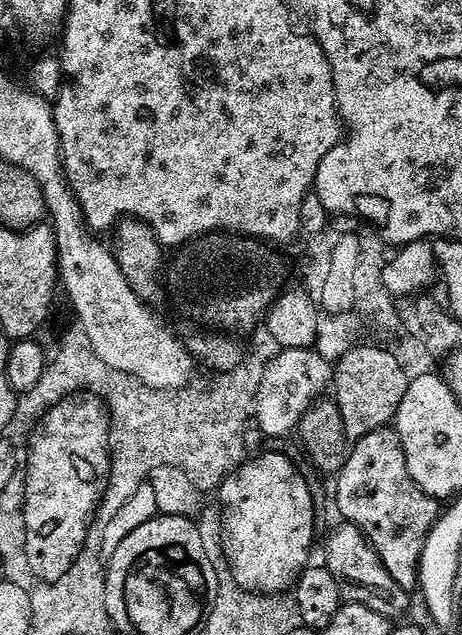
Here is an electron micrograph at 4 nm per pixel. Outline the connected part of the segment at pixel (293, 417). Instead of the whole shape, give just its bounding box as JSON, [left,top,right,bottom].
[254,347,333,435]

